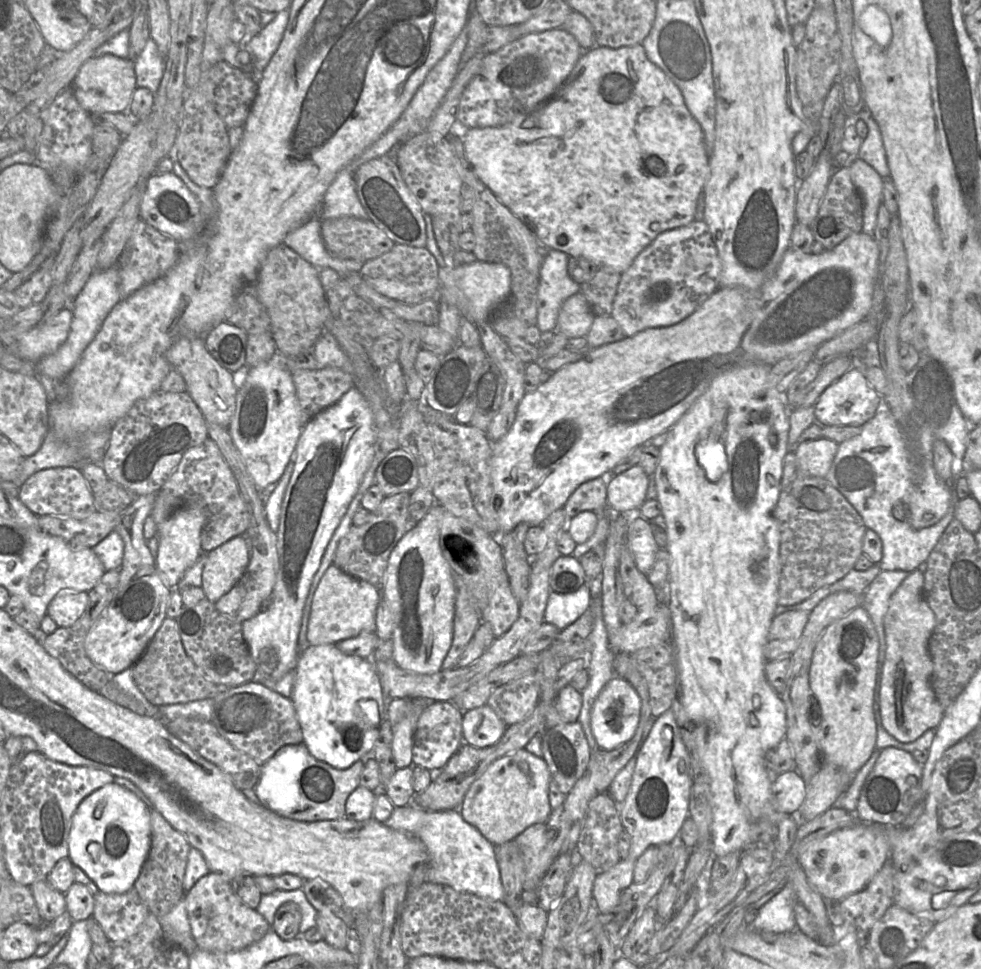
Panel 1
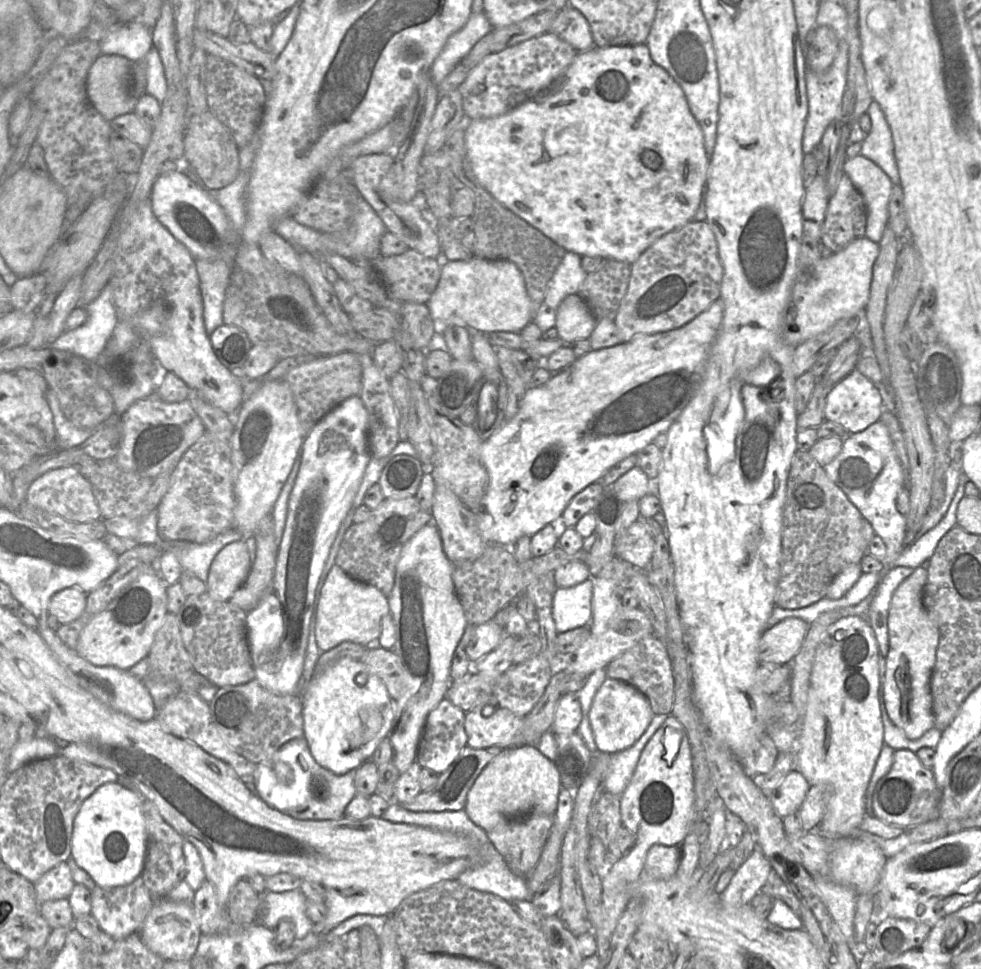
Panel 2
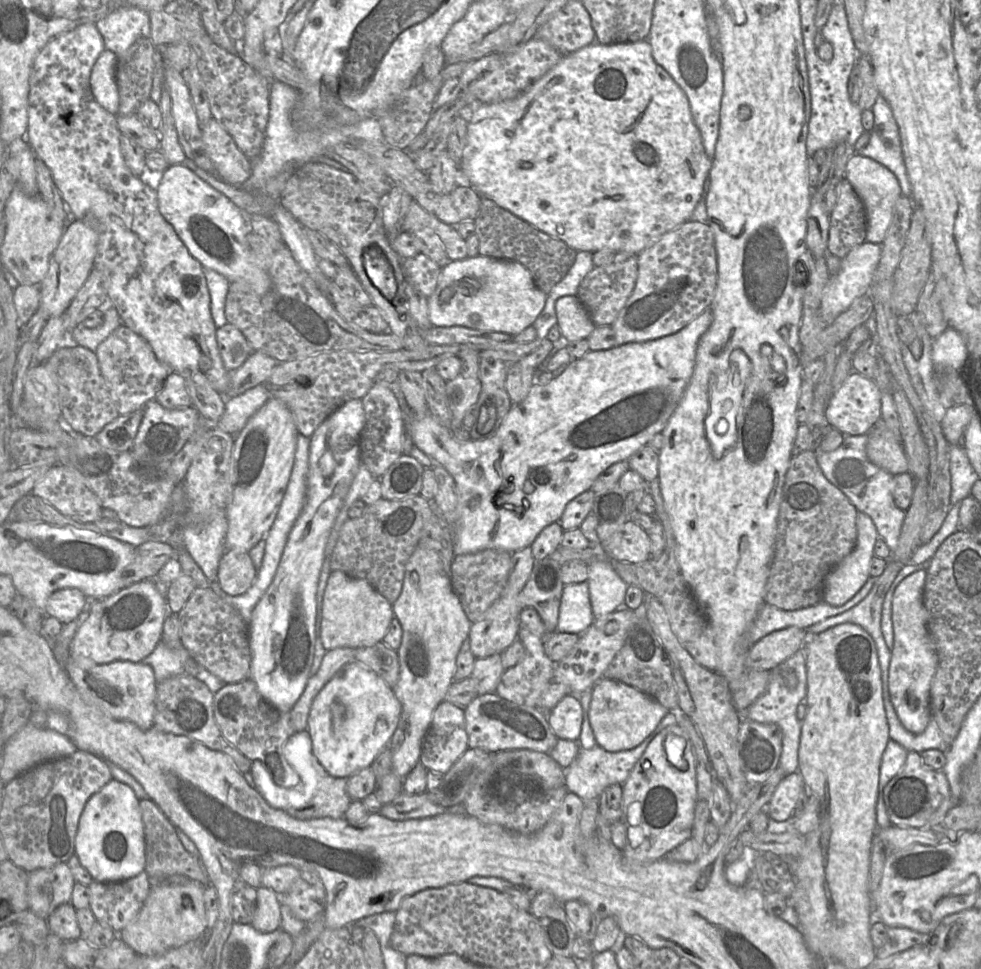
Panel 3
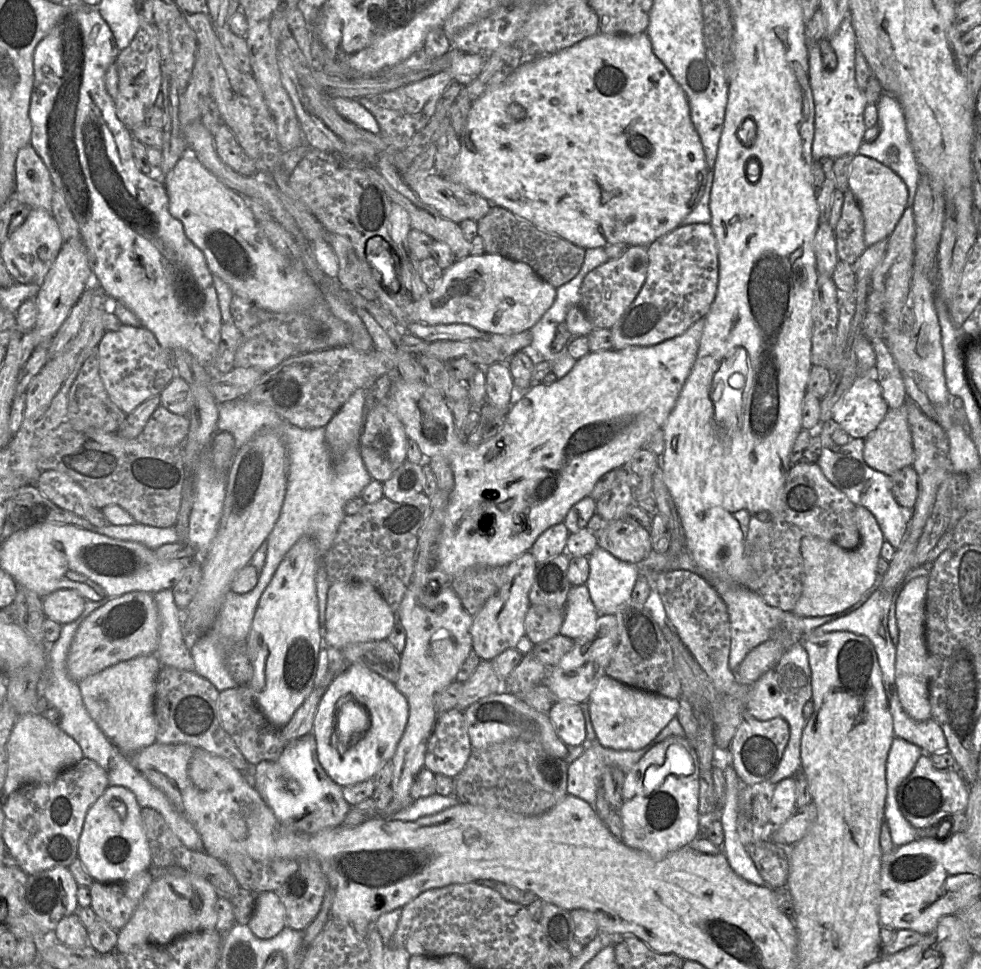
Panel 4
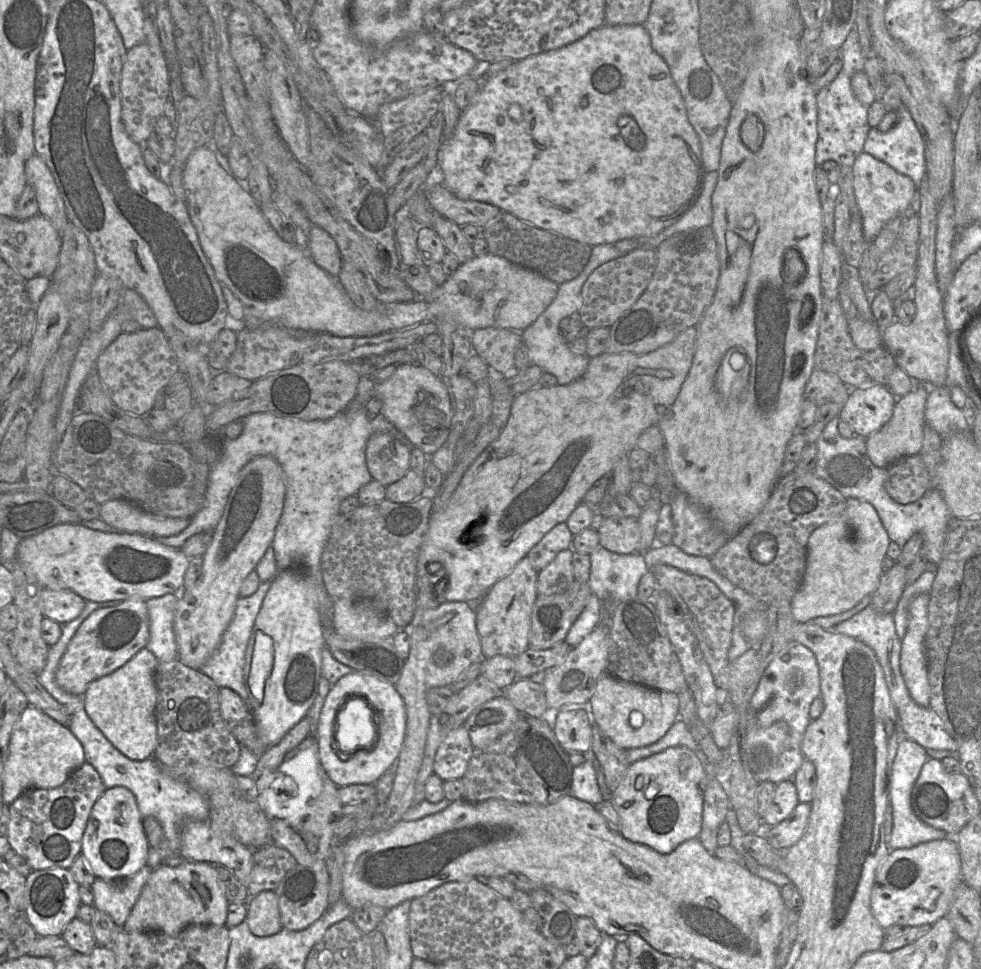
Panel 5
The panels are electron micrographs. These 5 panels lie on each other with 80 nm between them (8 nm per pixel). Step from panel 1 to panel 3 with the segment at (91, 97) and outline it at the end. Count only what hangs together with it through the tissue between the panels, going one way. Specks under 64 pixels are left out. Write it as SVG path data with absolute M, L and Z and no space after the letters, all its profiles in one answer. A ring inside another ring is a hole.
M105 50L95 62L90 87L95 100L108 112L119 114L119 91L116 79L118 57L114 52Z

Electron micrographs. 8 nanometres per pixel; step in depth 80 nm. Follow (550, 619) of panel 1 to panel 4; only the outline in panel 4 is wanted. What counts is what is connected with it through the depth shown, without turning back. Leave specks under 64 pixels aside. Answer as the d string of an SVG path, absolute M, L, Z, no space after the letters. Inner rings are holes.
M572 586L567 594L560 633L573 640L586 636L593 631L598 617L588 586Z

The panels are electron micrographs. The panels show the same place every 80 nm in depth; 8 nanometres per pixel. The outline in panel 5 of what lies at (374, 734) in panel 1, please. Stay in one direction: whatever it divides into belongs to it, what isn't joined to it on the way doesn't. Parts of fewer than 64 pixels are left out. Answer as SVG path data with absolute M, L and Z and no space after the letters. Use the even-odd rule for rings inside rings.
M353 671L341 677L331 686L317 724L316 739L320 763L328 777L337 787L352 784L373 784L397 761L406 733L406 707L403 698L395 685L372 674ZM349 698L364 698L371 710L372 721L379 739L374 750L358 750L349 752L342 750L336 740L336 717L340 708ZM374 710L374 712L373 712ZM375 715L376 722L373 720ZM376 723L376 724L375 724Z

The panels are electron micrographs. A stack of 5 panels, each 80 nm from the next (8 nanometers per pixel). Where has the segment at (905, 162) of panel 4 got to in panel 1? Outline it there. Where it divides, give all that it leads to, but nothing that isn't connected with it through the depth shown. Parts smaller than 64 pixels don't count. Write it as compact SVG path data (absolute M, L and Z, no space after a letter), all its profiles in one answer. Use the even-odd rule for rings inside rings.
M864 106L859 118L867 124L868 133L859 149L858 158L872 166L883 178L890 177L882 135L870 109Z

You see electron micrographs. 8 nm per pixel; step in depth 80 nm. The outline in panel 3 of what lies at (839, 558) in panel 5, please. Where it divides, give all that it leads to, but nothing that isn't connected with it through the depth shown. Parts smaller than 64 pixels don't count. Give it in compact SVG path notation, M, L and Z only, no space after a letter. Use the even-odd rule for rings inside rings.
M858 512L856 525L857 543L854 550L824 579L822 601L831 606L848 602L870 577L870 563L879 534L871 517L863 512Z

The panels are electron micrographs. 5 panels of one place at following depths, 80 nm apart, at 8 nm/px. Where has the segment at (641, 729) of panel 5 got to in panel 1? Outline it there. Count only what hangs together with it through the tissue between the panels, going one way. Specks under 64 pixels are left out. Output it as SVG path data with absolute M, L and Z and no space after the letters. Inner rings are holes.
M614 675L605 685L591 709L591 728L597 746L611 751L631 740L641 717L641 699L633 686L625 679Z

